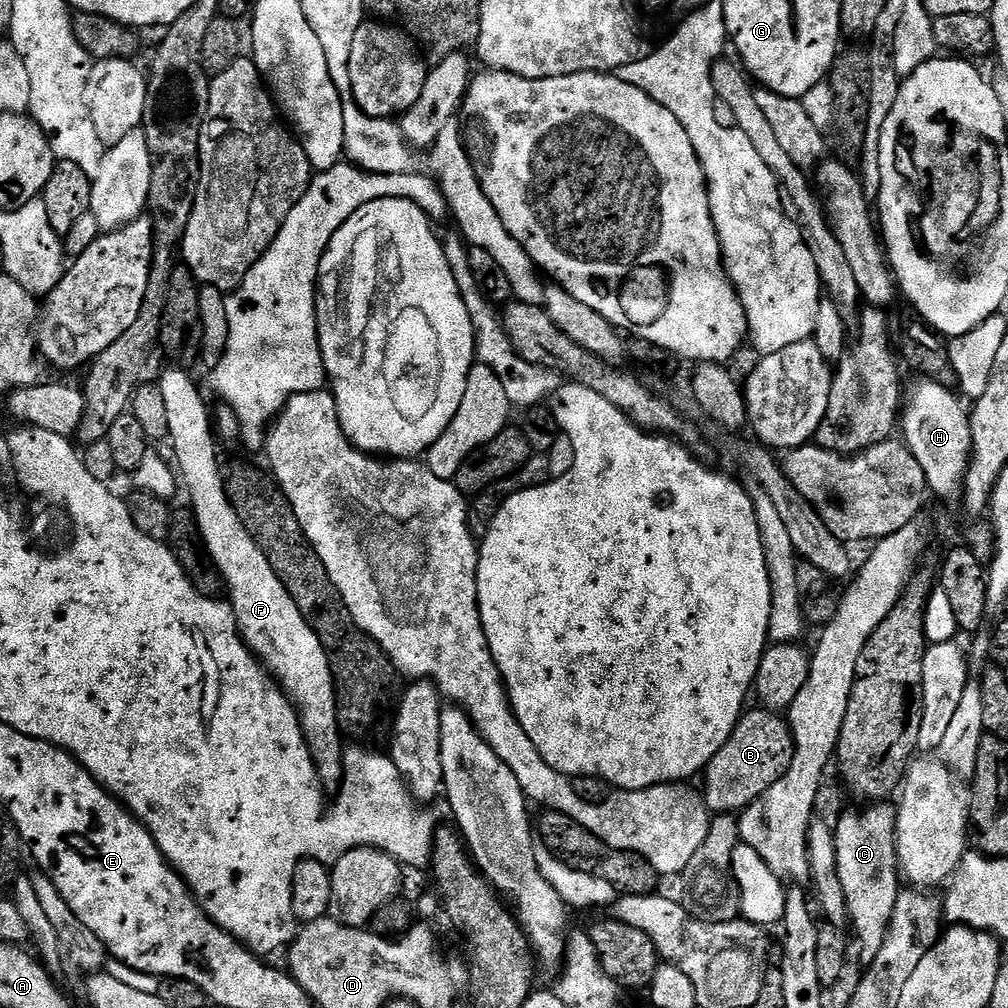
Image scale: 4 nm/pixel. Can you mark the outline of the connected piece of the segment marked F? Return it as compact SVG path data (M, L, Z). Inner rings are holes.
M168 366L168 369L158 377L158 383L162 390L162 399L166 402L166 415L170 422L168 435L170 445L172 444L171 459L182 481L183 491L184 488L188 491L187 503L191 507L193 516L196 517L196 525L200 531L200 538L204 542L204 550L224 580L226 596L232 605L232 613L236 616L236 628L244 639L244 645L264 665L265 672L283 688L285 696L300 713L304 741L308 743L308 749L312 752L312 760L316 763L321 781L325 785L339 785L344 778L346 748L345 745L340 745L342 729L340 717L336 711L336 680L332 676L333 661L330 659L330 653L325 648L320 633L308 625L302 610L298 610L294 598L290 598L286 586L282 586L263 550L242 526L238 514L228 501L228 494L224 489L225 473L222 471L222 464L220 468L219 462L216 461L218 440L214 435L214 420L210 415L210 408L204 405L204 396L200 393L199 386L184 372L187 371L183 367Z

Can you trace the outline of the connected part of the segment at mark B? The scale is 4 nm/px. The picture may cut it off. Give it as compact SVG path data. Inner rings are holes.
M745 711L730 738L714 754L702 773L702 799L709 813L736 814L755 802L778 778L786 774L792 761L792 729L783 715L775 711Z

